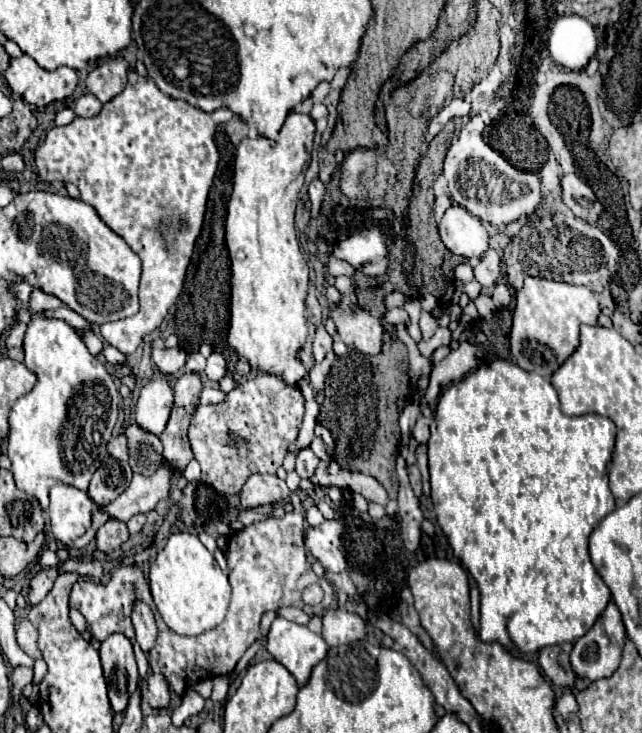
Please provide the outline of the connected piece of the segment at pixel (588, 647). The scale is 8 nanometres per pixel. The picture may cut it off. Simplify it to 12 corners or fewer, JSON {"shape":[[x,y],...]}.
{"shape":[[610,602],[574,642],[578,678],[610,678],[620,664],[626,630]]}

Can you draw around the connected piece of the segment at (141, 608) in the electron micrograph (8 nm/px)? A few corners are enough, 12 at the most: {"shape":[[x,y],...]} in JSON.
{"shape":[[134,602],[136,642],[148,652],[156,642],[154,614],[146,602]]}

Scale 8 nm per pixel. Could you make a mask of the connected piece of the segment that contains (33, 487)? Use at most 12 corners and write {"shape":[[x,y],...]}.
{"shape":[[32,314],[16,486],[88,490],[122,396],[66,320]]}

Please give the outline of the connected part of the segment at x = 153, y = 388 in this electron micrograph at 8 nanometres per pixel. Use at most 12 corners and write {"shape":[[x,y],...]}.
{"shape":[[164,376],[140,390],[136,422],[160,436],[174,406]]}

